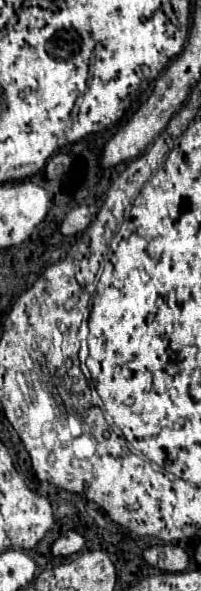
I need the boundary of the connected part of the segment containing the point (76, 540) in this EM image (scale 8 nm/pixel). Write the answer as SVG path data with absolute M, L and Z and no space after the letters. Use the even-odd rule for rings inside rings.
M67 531L65 535L61 535L53 545L51 545L51 553L53 555L63 555L63 557L69 557L69 555L75 555L83 549L85 545L85 539L75 533L75 531Z

